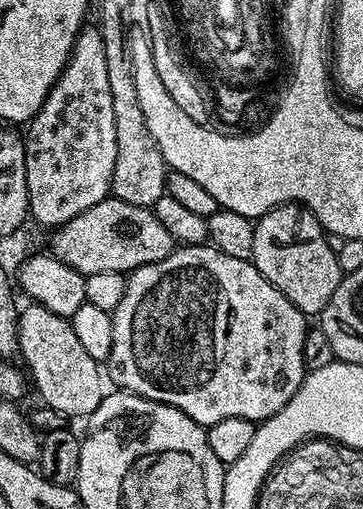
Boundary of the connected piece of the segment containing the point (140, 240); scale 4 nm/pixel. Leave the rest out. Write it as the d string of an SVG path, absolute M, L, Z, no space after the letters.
M112 196L67 220L51 236L48 249L53 257L86 276L107 272L128 275L141 266L167 260L175 249L173 237L155 220L152 209L127 204Z

